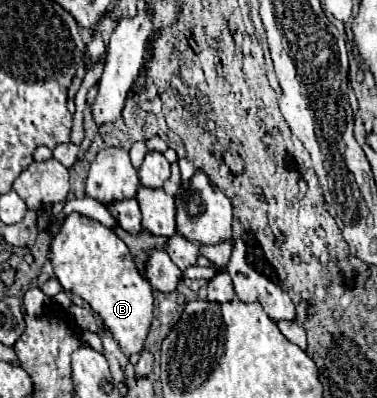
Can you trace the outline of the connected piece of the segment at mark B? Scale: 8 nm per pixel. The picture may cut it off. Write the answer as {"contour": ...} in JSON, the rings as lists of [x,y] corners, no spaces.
{"contour":[[[70,213],[52,239],[50,253],[54,275],[60,285],[82,297],[96,313],[100,313],[104,325],[114,333],[124,355],[140,353],[152,323],[154,297],[150,283],[138,273],[126,243],[100,221],[88,219],[80,213]]]}

